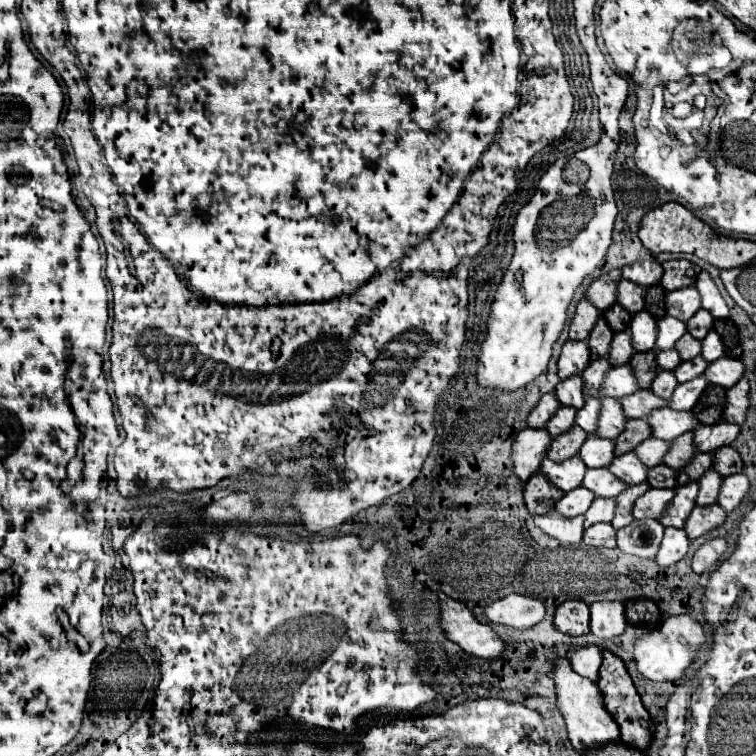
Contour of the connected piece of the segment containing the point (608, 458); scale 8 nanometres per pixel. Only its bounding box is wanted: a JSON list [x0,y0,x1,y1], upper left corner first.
[580,435,616,467]

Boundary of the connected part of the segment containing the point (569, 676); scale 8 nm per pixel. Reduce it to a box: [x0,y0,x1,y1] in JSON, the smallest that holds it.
[554,659,620,755]

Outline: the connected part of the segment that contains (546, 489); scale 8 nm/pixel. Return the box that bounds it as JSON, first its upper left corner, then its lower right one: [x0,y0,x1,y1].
[524,473,564,515]

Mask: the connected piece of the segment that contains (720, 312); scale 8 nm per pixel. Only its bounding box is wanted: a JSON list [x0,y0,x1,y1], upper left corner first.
[696,271,728,319]

